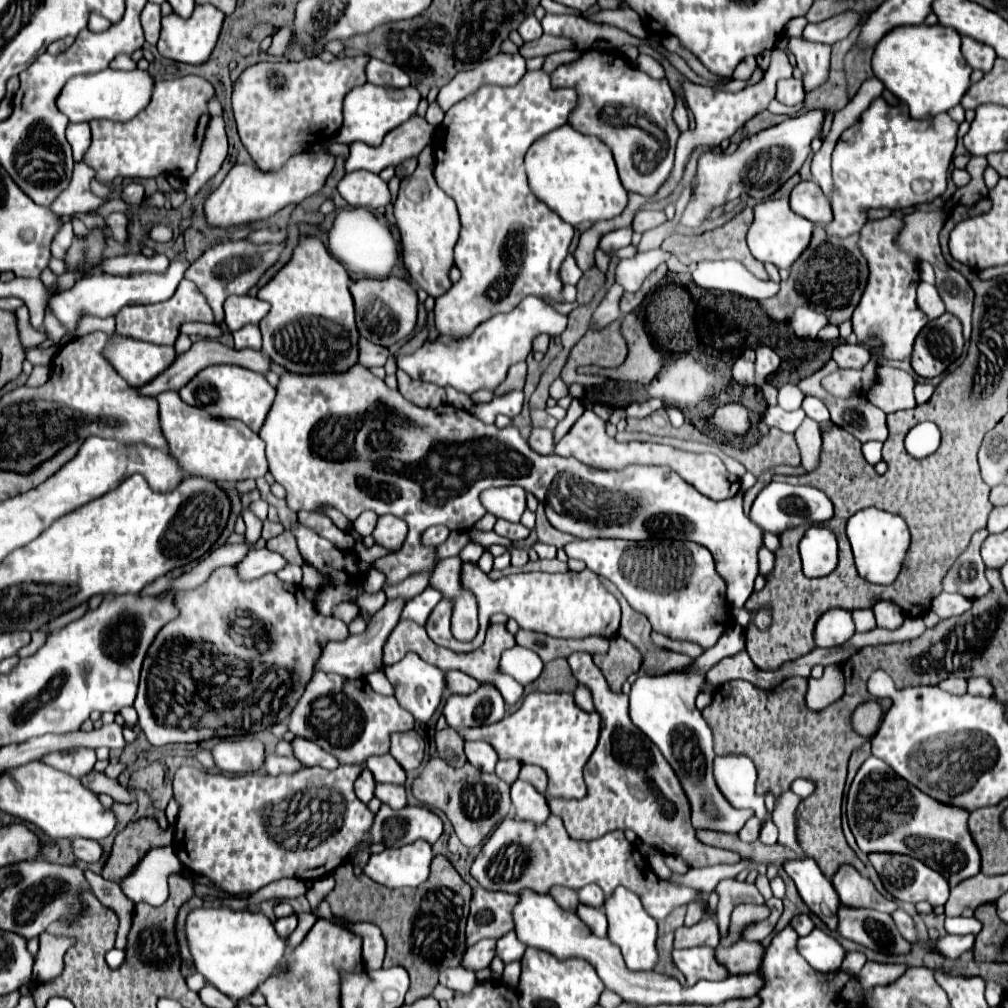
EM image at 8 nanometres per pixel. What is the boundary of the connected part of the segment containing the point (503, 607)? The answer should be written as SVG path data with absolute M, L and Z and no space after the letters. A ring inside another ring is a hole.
M464 563L462 565L462 587L472 591L476 595L478 603L478 621L480 631L470 643L460 643L450 633L450 619L452 619L452 601L442 599L436 609L432 611L426 631L434 643L440 647L448 647L454 653L468 653L482 645L486 629L490 625L490 617L494 613L506 613L512 617L520 629L524 631L536 631L550 637L562 637L562 639L582 639L590 635L602 635L612 639L620 627L620 605L616 597L600 583L598 575L590 569L584 569L580 573L518 573L508 575L502 579L490 579L484 571L480 571L478 565Z

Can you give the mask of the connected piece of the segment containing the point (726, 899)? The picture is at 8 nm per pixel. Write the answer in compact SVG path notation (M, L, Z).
M728 879L728 881L720 881L716 887L716 893L719 896L718 902L718 925L720 925L720 935L728 937L730 935L730 915L732 909L738 905L738 901L746 899L744 881L736 881L736 879Z

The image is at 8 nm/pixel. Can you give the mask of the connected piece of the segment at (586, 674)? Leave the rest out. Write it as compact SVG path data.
M572 653L568 657L574 677L584 683L594 697L598 715L602 717L600 741L592 757L584 767L584 781L588 793L584 799L564 799L548 797L548 807L554 815L560 815L570 837L578 841L594 841L610 831L632 829L642 843L656 847L666 855L680 855L690 868L710 867L710 865L734 865L740 859L738 853L708 847L696 841L696 833L690 825L690 805L680 787L678 777L658 747L632 725L628 717L628 697L624 693L612 693L600 669L594 665L588 653Z

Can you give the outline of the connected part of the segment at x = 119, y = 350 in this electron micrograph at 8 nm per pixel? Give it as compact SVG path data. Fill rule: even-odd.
M114 337L104 353L110 357L114 369L136 389L154 381L154 377L164 373L176 361L174 347L142 343L126 337Z

